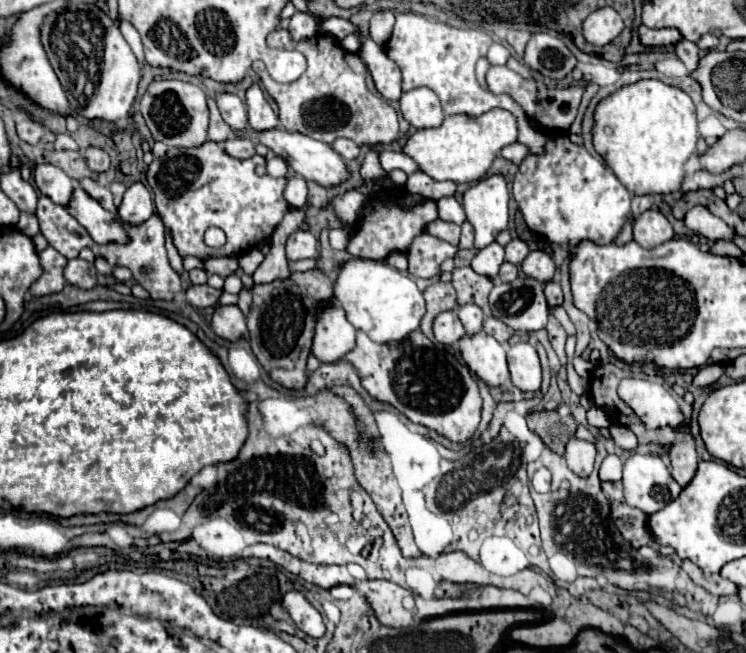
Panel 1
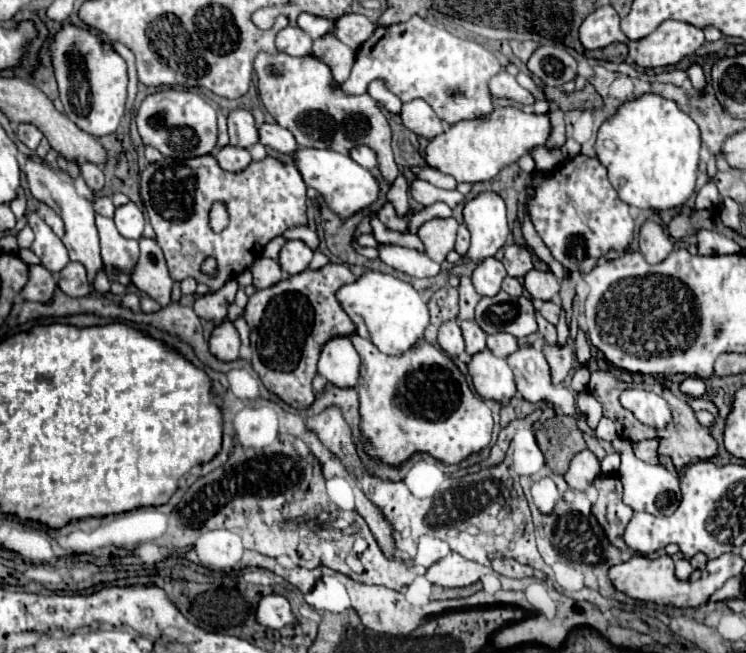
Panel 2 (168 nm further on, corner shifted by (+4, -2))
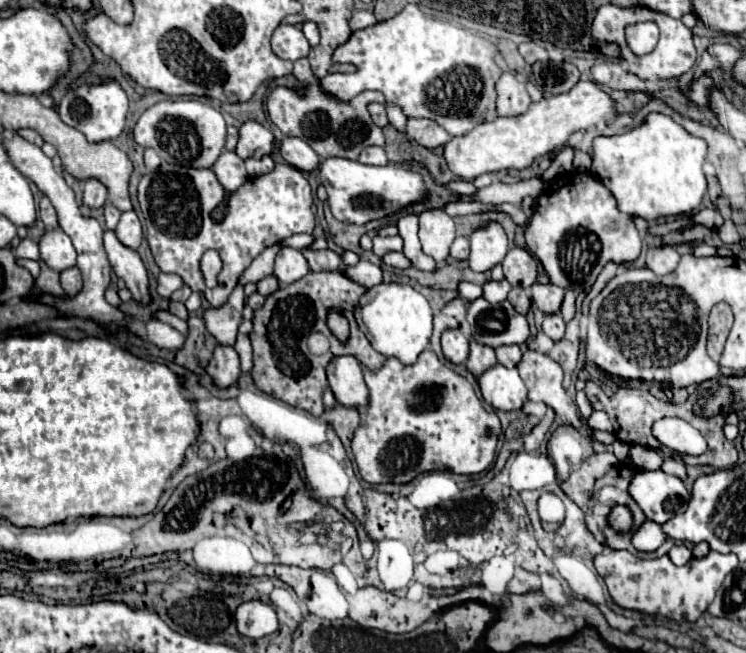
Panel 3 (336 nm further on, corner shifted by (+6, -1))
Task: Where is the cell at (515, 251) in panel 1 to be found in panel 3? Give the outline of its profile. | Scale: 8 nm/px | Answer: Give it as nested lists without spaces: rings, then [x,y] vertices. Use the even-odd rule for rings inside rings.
[[[515,247],[503,259],[503,271],[513,287],[529,289],[537,279],[537,261],[527,249]]]

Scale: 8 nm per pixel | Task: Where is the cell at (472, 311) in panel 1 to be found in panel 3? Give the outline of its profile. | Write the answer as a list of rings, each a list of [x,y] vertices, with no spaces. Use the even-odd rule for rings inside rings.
[[[471,339],[471,353],[469,353],[469,359],[467,359],[465,367],[479,379],[487,369],[491,369],[491,367],[495,367],[495,365],[497,365],[495,351],[489,349],[489,347],[477,345],[477,343]]]

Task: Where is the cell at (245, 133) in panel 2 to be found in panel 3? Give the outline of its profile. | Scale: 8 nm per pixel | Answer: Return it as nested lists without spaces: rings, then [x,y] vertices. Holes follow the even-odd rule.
[[[247,121],[241,125],[239,145],[235,151],[241,159],[249,159],[249,157],[261,159],[265,155],[271,155],[273,149],[275,149],[275,137],[267,127],[255,121]]]

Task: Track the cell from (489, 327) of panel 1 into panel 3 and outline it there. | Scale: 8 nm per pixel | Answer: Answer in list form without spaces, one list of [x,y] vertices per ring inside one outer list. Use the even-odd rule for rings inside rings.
[[[505,345],[495,353],[497,353],[497,361],[505,367],[517,367],[517,363],[521,361],[521,349],[517,345]]]

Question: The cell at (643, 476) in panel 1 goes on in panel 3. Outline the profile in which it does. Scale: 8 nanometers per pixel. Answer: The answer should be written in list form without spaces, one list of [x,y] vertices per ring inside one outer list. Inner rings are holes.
[[[637,471],[629,485],[629,493],[645,515],[659,525],[683,513],[691,499],[685,483],[663,471]]]

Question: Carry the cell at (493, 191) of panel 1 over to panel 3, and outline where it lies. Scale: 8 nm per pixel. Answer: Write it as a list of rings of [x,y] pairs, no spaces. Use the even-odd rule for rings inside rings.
[[[493,223],[493,225],[495,227],[483,229],[483,231],[477,231],[477,233],[471,235],[471,247],[475,249],[473,257],[477,257],[477,259],[469,257],[469,267],[473,271],[477,271],[477,273],[483,273],[483,271],[493,269],[495,265],[503,263],[503,259],[505,259],[505,255],[509,251],[507,235],[505,235],[503,227],[497,225],[497,223]],[[487,257],[491,257],[491,263],[489,263]]]

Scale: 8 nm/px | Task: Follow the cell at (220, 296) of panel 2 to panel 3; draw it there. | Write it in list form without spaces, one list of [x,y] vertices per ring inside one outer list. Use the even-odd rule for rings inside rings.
[[[237,285],[237,289],[231,293],[227,305],[221,309],[207,309],[203,319],[207,325],[207,331],[215,337],[219,345],[235,345],[239,325],[243,321],[243,305],[245,305],[245,295],[243,287]]]

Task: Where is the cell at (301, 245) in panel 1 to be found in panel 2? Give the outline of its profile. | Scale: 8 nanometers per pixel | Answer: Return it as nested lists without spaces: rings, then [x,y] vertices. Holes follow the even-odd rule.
[[[289,240],[279,254],[281,270],[287,274],[299,274],[303,272],[313,258],[313,250],[303,240]]]

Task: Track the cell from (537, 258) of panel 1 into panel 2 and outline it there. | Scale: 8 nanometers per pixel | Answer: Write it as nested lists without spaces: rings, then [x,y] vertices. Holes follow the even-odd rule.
[[[531,270],[523,278],[523,286],[535,300],[551,300],[559,292],[559,282],[553,276],[553,272],[541,272],[541,270]]]

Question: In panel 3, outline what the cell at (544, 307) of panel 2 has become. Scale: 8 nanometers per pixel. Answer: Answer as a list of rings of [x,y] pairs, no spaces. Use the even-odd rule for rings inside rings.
[[[555,313],[555,315],[545,315],[543,333],[545,333],[551,341],[561,341],[561,339],[563,339],[563,335],[565,335],[565,321],[561,319],[559,313]]]

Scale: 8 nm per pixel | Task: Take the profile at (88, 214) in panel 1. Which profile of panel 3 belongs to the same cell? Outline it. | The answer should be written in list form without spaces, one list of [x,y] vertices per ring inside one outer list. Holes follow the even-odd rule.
[[[105,231],[105,251],[111,261],[111,267],[115,269],[117,277],[125,281],[127,289],[133,293],[133,299],[139,305],[149,305],[151,295],[149,295],[149,277],[147,269],[139,257],[137,251],[121,245],[121,241],[115,237],[113,231]]]

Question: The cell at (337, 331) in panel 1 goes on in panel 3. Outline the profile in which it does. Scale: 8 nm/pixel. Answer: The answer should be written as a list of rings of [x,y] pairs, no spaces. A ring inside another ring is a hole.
[[[335,357],[327,367],[327,379],[341,405],[353,409],[369,405],[369,391],[363,379],[363,369],[355,357]]]

